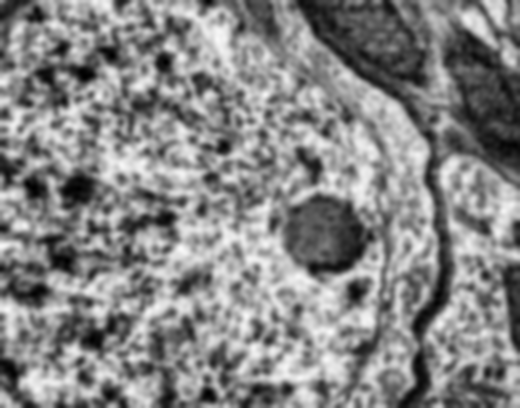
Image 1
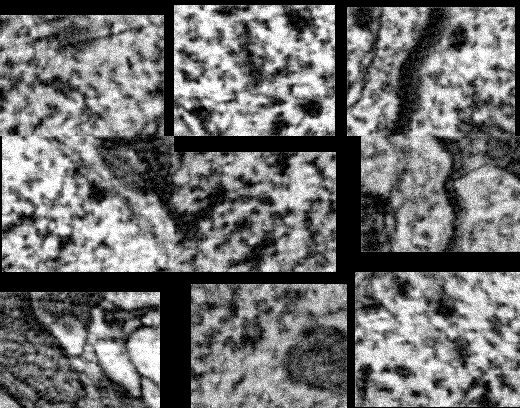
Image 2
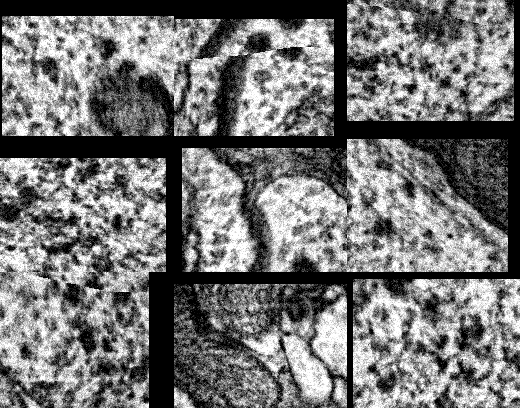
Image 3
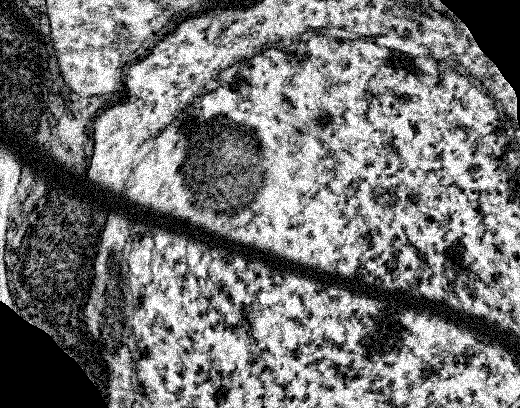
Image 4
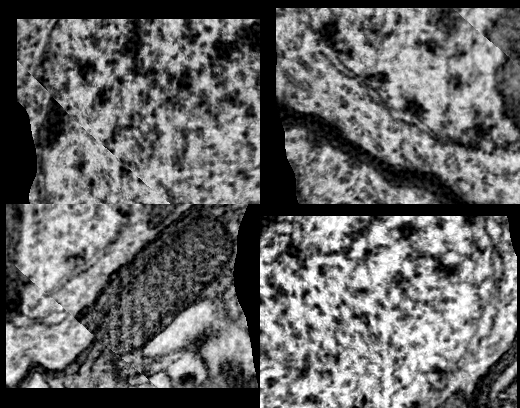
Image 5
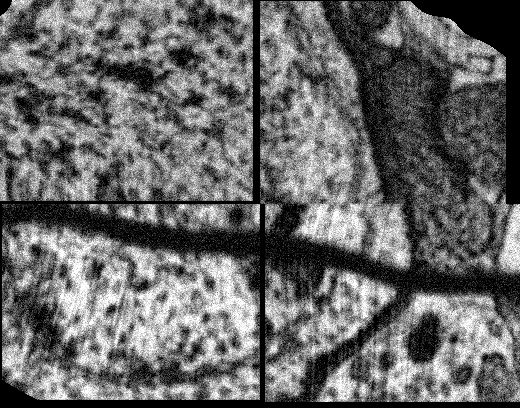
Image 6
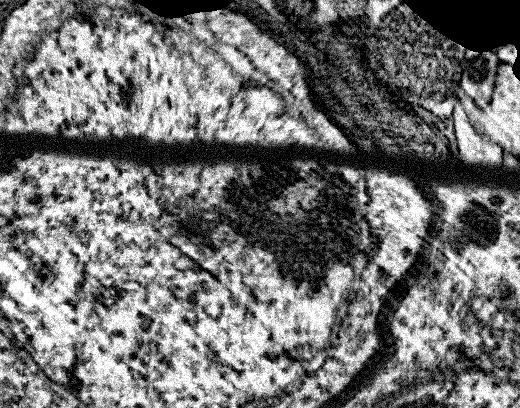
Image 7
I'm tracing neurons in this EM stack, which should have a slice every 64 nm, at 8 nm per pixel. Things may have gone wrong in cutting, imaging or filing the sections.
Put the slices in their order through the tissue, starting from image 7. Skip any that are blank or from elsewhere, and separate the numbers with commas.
7, 6, 3, 2, 5, 4, 1

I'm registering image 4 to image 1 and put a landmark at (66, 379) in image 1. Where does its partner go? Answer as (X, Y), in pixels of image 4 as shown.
(499, 235)

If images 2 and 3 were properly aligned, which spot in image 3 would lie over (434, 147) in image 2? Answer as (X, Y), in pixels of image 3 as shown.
(232, 174)

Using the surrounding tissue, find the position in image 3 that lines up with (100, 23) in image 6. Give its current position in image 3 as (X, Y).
(382, 369)

